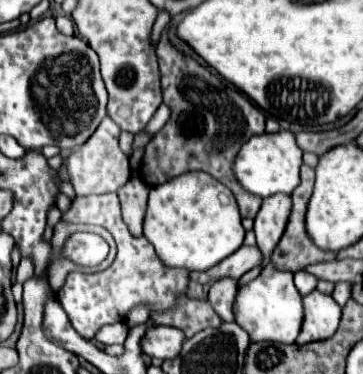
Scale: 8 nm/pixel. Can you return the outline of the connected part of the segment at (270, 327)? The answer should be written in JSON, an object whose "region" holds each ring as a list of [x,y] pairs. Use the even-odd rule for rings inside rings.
{"region":[[[268,263],[254,281],[238,289],[234,301],[234,317],[236,323],[248,331],[252,341],[294,343],[300,335],[300,327],[304,321],[304,305],[292,277],[294,275],[290,271],[280,271],[272,263]]]}

